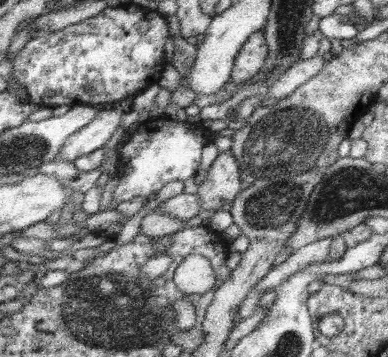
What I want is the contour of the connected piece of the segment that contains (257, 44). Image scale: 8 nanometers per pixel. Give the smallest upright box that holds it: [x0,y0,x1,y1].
[232,32,269,85]

